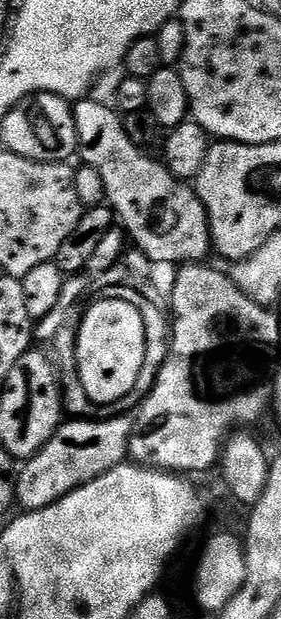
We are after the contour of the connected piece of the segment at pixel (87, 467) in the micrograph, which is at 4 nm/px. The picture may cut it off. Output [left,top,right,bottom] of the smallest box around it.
[16,421,132,511]

